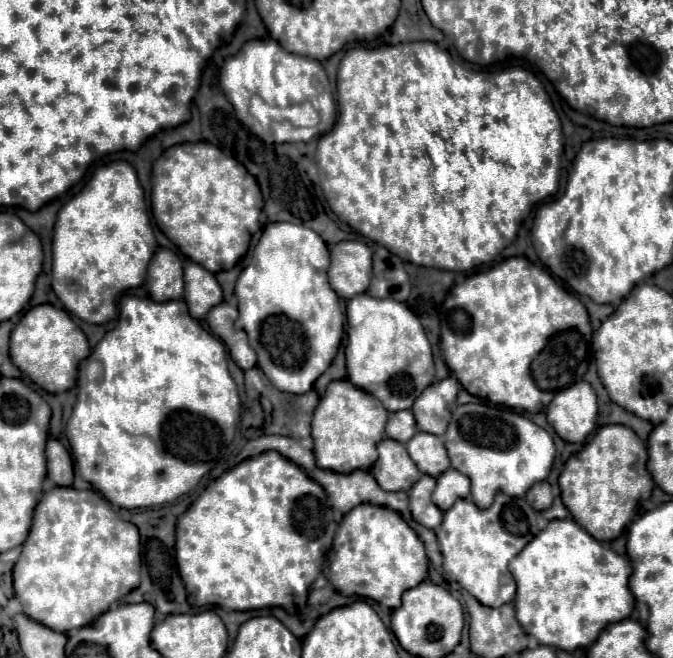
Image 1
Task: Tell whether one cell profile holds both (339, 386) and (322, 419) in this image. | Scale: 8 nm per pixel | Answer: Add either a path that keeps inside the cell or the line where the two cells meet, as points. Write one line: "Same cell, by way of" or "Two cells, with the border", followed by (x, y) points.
Same cell, by way of (331, 404)

